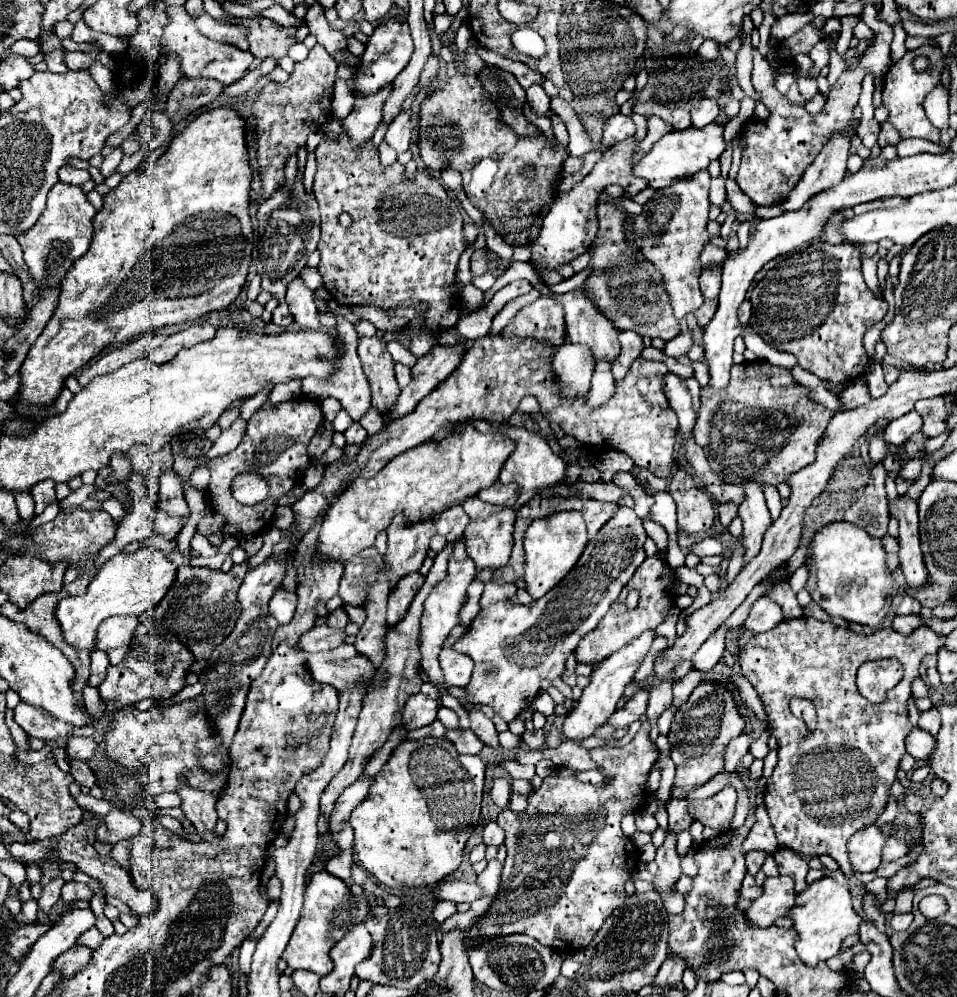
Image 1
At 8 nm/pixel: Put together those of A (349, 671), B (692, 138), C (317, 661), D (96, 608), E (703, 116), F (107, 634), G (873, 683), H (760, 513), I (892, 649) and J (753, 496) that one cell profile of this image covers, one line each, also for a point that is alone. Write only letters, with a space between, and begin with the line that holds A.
A C
B
D
E
F
G
H J
I

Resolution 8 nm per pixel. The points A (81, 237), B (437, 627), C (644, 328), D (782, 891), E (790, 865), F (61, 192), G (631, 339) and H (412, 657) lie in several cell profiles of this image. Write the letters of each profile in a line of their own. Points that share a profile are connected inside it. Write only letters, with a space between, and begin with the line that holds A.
A F
B
C
D
E
G
H

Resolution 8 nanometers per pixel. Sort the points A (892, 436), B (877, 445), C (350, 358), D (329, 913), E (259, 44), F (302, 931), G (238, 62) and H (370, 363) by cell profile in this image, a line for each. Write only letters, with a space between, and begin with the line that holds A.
A
B
C
D F
E
G
H

